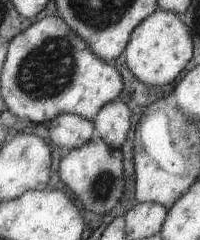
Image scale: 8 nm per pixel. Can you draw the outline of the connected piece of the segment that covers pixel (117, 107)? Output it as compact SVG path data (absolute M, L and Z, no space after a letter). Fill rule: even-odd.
M119 99L104 104L91 121L95 136L118 149L125 142L131 128L129 107Z

